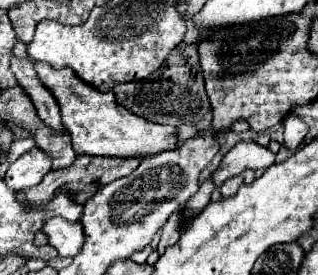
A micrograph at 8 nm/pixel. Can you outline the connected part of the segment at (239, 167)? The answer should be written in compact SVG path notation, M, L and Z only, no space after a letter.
M251 140L239 142L225 154L219 168L211 174L211 180L213 180L215 188L221 188L221 184L225 180L229 180L231 176L241 174L247 168L249 170L265 170L273 162L275 162L275 154L269 152L267 148L263 148Z

